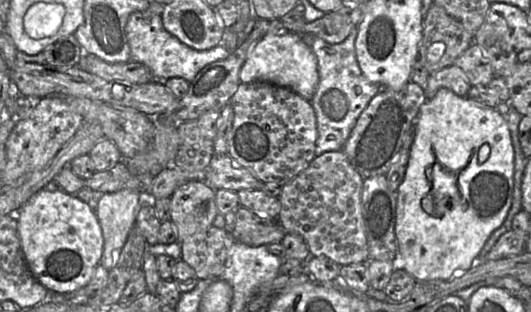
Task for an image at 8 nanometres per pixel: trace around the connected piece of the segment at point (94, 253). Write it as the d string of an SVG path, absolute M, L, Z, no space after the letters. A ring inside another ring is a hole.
M44 188L23 204L18 212L17 229L30 271L51 293L68 293L85 287L100 264L104 241L95 210L61 188Z

